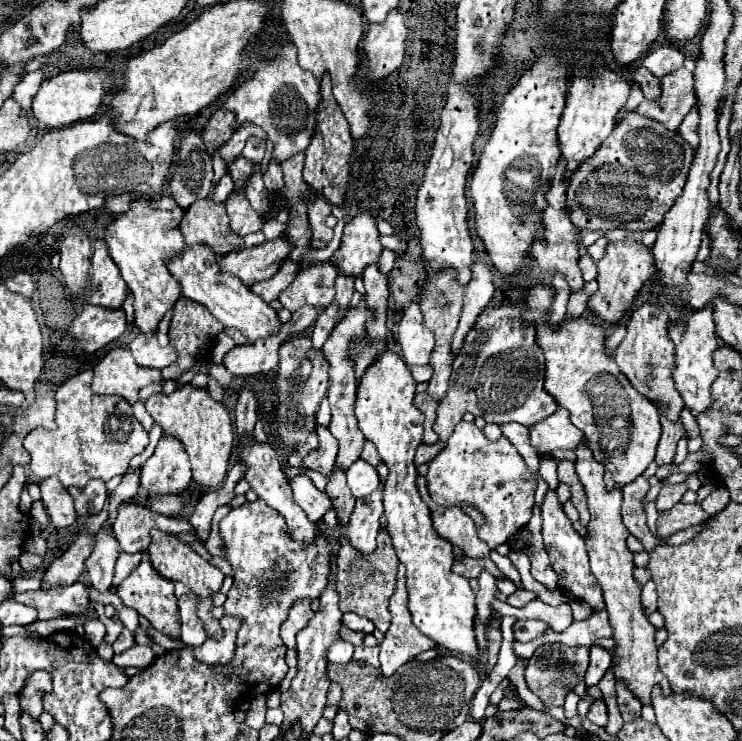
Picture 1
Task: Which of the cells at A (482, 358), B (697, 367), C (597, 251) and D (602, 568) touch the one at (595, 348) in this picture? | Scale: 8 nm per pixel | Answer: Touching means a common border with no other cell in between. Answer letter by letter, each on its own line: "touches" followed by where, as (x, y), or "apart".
A: touches (543, 357)
B: apart
C: apart
D: touches (600, 465)

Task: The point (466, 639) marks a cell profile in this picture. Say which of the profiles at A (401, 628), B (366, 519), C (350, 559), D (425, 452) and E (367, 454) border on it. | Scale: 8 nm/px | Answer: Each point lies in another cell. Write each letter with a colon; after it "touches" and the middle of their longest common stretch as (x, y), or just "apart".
A: touches (409, 609)
B: touches (384, 484)
C: touches (393, 547)
D: touches (414, 456)
E: touches (375, 448)

